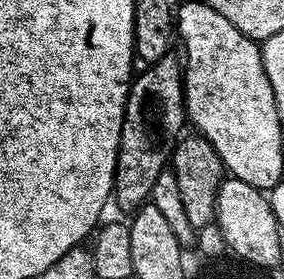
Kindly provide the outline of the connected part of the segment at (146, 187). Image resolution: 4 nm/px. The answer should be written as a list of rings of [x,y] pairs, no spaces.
[[[169,53],[159,62],[147,65],[143,69],[146,71],[130,83],[126,115],[122,121],[122,144],[118,151],[112,187],[113,201],[118,201],[119,208],[128,212],[134,212],[150,202],[152,184],[156,184],[156,176],[167,169],[168,151],[179,137],[178,129],[182,122],[184,126],[187,121],[186,93],[182,91],[183,67],[179,59],[177,62],[174,57],[173,53]]]

